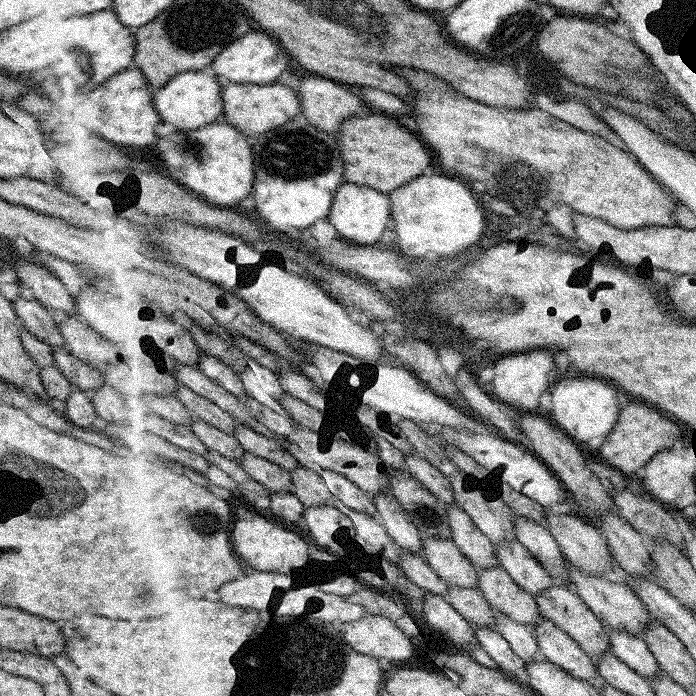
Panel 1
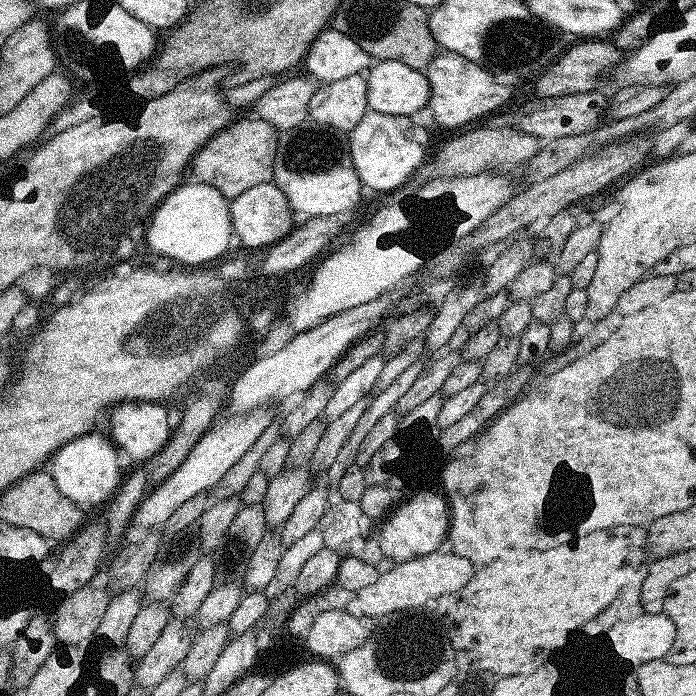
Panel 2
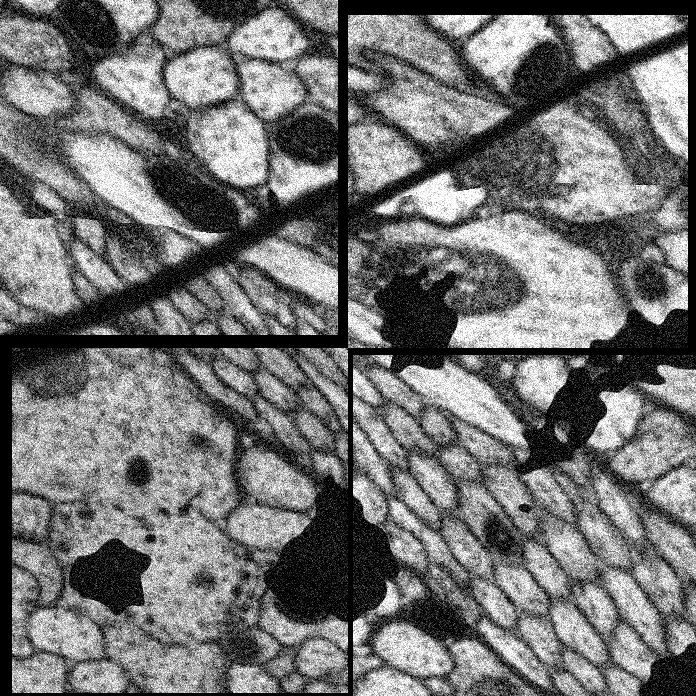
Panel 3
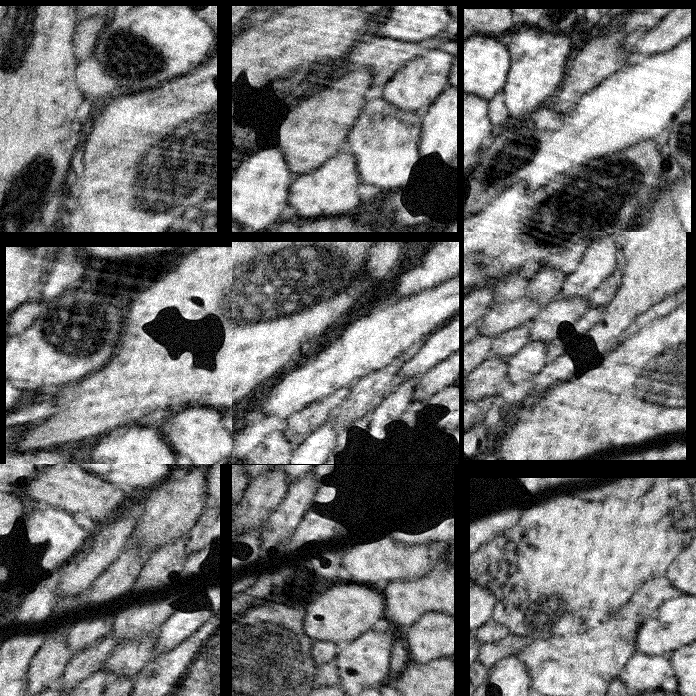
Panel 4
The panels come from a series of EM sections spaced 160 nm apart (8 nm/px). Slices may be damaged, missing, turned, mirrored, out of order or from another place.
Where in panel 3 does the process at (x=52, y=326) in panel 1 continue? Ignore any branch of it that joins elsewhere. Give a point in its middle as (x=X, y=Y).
(x=96, y=267)

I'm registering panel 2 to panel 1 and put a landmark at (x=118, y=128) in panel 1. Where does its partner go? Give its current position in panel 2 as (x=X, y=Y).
(x=453, y=103)

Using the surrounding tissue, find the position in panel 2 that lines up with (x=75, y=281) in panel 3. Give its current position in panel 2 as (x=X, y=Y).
(x=592, y=271)

